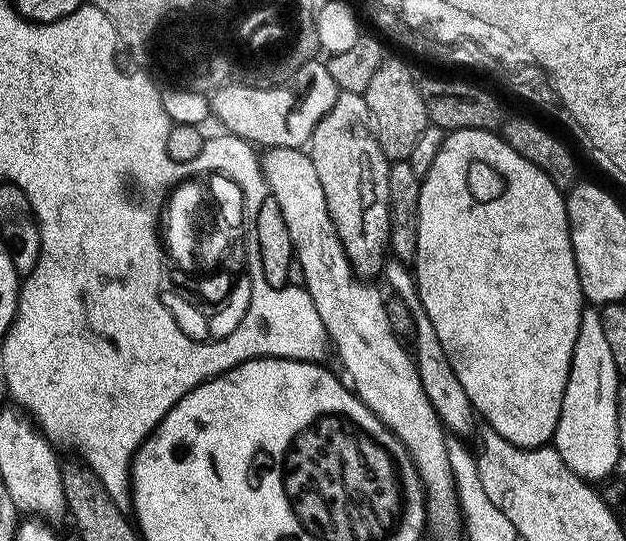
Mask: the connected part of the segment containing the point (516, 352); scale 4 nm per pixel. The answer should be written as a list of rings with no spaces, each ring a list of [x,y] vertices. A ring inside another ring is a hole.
[[[455,131],[446,138],[443,149],[439,153],[439,157],[435,157],[435,165],[431,165],[431,173],[424,176],[421,184],[421,200],[417,203],[417,257],[415,260],[415,278],[417,281],[417,292],[421,294],[421,300],[423,301],[423,310],[427,313],[427,317],[431,317],[431,325],[435,325],[435,333],[439,333],[439,341],[443,341],[443,349],[447,349],[447,357],[455,369],[455,377],[459,377],[459,385],[463,385],[463,389],[467,389],[467,397],[471,401],[474,412],[476,412],[480,418],[482,415],[482,417],[489,422],[486,423],[488,430],[499,433],[499,437],[511,441],[511,445],[522,447],[528,451],[534,451],[537,447],[550,446],[557,438],[557,426],[559,425],[561,410],[563,409],[563,397],[567,393],[567,381],[569,380],[569,374],[573,368],[575,341],[579,341],[579,325],[581,324],[581,314],[583,314],[586,309],[586,301],[585,294],[581,292],[581,282],[579,281],[577,262],[575,261],[573,242],[571,241],[569,204],[566,196],[563,194],[562,188],[555,186],[551,181],[551,177],[547,177],[547,173],[543,173],[534,163],[524,159],[509,142],[504,138],[500,139],[501,137],[500,134],[492,131]]]

